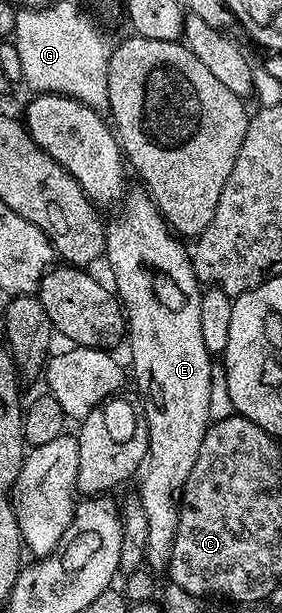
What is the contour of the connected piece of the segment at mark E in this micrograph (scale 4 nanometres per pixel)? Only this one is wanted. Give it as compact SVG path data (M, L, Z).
M130 189L120 203L121 218L115 219L113 223L110 221L105 227L103 258L104 261L109 261L109 266L113 269L112 285L123 307L123 322L129 325L129 362L133 365L131 378L132 381L133 378L137 381L145 426L149 429L149 452L143 463L143 473L140 475L141 491L139 491L143 512L147 512L145 562L154 571L164 571L169 565L169 553L175 540L175 528L179 528L181 489L187 484L187 476L191 476L191 468L195 468L195 460L199 456L199 444L203 444L203 436L211 425L209 416L211 368L215 365L215 358L203 344L200 316L203 286L197 281L193 271L190 251L186 243L170 230L169 225L165 223L165 218L158 212L157 206L150 200L144 189L136 189Z

